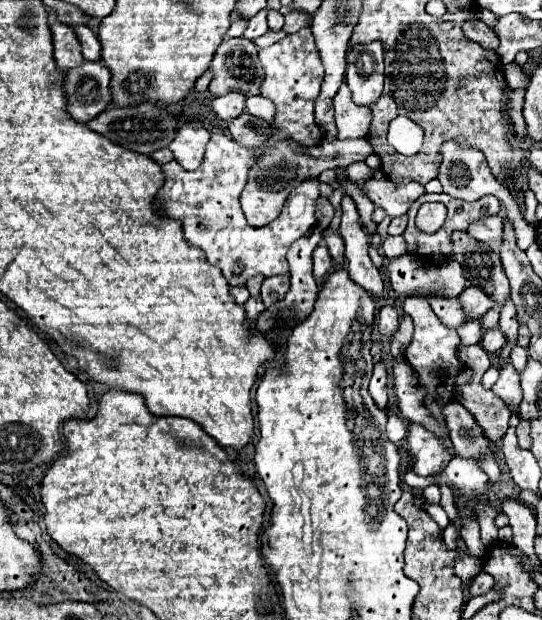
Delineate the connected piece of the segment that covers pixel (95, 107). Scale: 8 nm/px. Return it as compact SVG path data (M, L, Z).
M85 62L77 70L67 72L65 92L69 96L69 114L77 122L89 122L111 104L109 88L111 72L101 62Z

